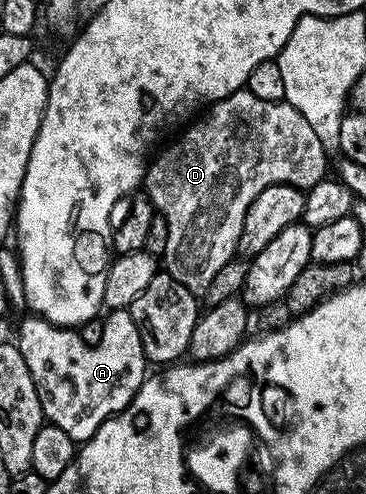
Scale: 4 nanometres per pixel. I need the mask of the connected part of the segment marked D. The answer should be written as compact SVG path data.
M247 88L236 90L220 102L211 103L205 122L196 122L184 134L181 142L172 142L160 155L149 161L142 183L143 193L152 201L152 208L166 220L166 252L162 256L163 269L178 284L186 284L194 295L203 295L210 288L210 280L222 264L237 257L238 236L242 236L242 220L259 194L274 184L290 184L302 191L325 181L329 151L318 140L314 128L306 124L302 112L289 102L258 100Z

